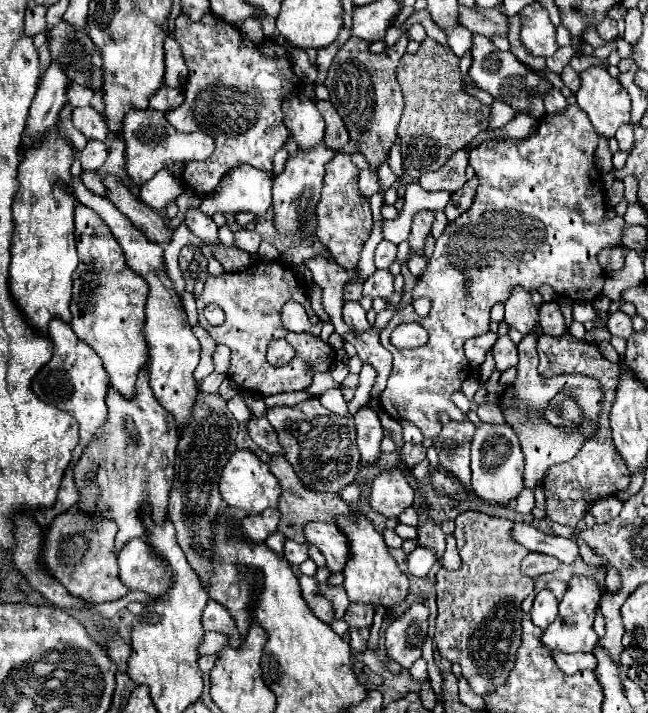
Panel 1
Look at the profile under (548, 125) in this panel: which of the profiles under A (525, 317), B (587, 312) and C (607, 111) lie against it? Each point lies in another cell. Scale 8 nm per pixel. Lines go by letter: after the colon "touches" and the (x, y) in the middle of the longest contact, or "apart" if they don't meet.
A: touches (513, 288)
B: touches (583, 300)
C: touches (588, 118)

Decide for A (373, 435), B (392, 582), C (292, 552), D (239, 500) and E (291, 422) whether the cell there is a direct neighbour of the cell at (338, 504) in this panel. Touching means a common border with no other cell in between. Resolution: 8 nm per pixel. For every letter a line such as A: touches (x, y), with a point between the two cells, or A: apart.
A: apart
B: touches (343, 515)
C: touches (296, 541)
D: touches (277, 481)
E: touches (302, 483)

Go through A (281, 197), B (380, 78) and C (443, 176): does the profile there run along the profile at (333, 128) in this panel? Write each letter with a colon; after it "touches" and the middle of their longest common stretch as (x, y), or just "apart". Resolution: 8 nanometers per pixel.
A: touches (328, 146)
B: touches (341, 118)
C: apart

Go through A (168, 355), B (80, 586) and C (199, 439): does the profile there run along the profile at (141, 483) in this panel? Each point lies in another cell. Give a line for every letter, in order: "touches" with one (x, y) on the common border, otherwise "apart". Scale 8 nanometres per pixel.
A: touches (159, 401)
B: touches (115, 534)
C: touches (174, 475)

